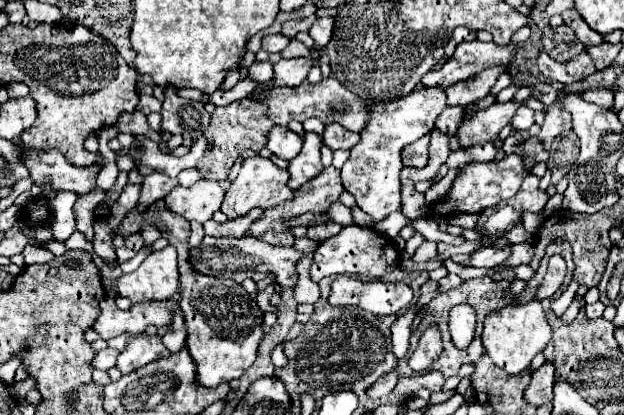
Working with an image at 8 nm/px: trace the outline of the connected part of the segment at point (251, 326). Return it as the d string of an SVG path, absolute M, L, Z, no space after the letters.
M156 202L156 206L160 208L158 212L148 212L148 220L142 220L142 216L134 210L130 212L118 234L122 236L130 236L130 234L140 234L140 230L144 228L144 222L156 226L162 236L178 250L178 270L180 270L180 312L186 320L186 350L192 354L192 360L196 362L196 382L200 382L200 386L208 386L214 388L222 382L230 382L234 378L240 378L244 374L244 370L248 366L252 366L252 362L256 360L256 352L258 352L258 344L264 336L262 332L262 310L256 304L256 298L252 294L248 294L242 284L230 280L230 278L214 278L214 276L206 276L200 274L196 270L192 270L192 264L188 262L188 254L190 254L190 224L184 222L184 218L168 212L164 208L164 202Z

